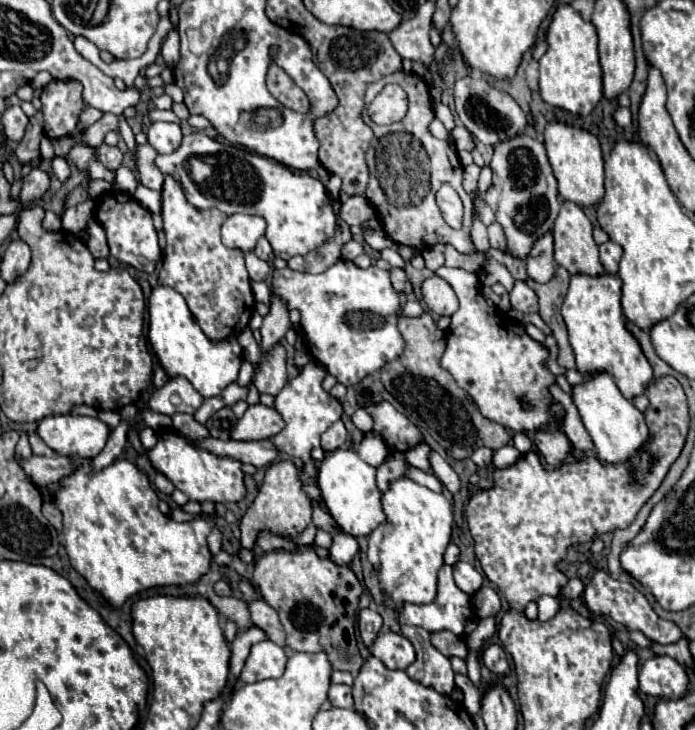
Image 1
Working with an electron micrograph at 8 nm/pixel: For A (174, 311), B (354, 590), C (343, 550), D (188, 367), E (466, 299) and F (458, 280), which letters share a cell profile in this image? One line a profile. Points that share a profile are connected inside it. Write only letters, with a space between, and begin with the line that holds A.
A D
B
C
E F

